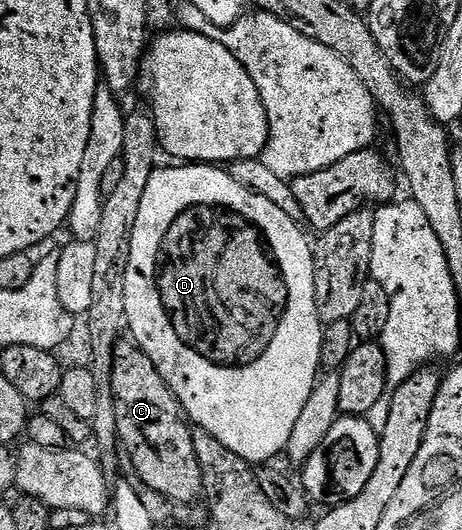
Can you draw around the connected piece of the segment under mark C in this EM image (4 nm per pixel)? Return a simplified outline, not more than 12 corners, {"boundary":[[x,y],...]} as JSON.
{"boundary":[[131,338],[112,355],[119,443],[146,488],[204,491],[193,429]]}

